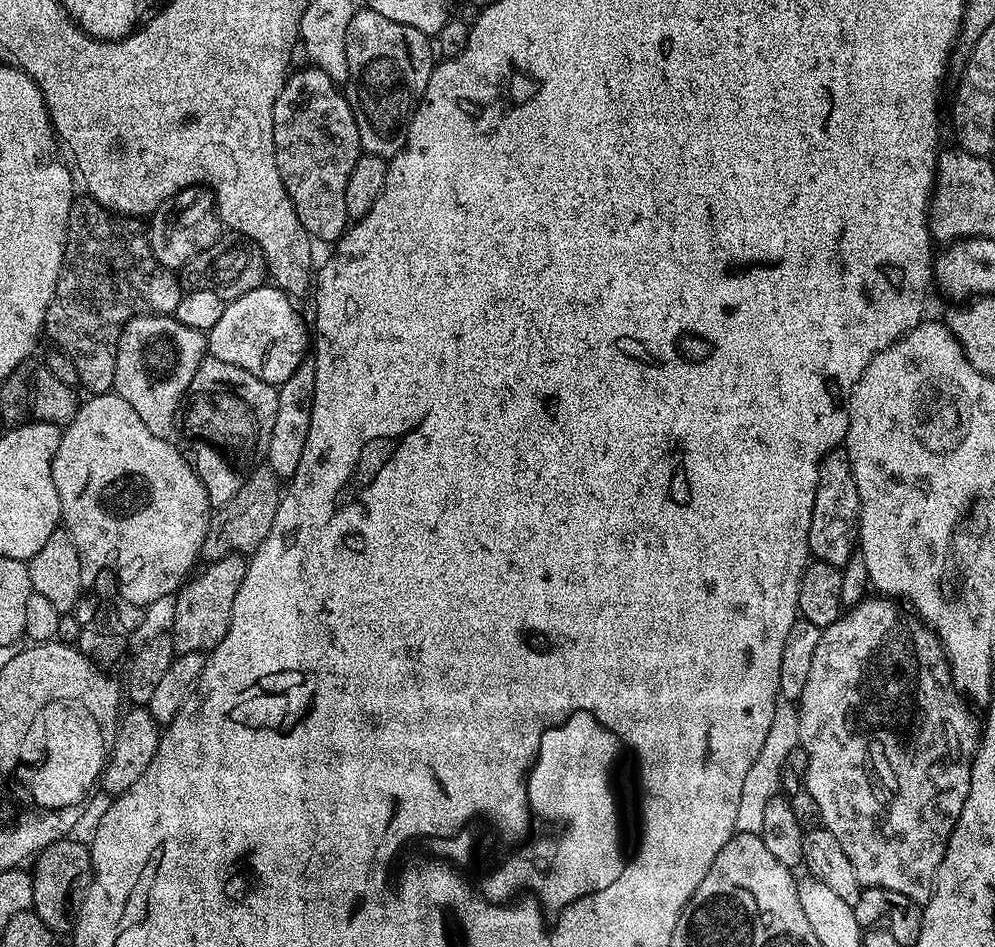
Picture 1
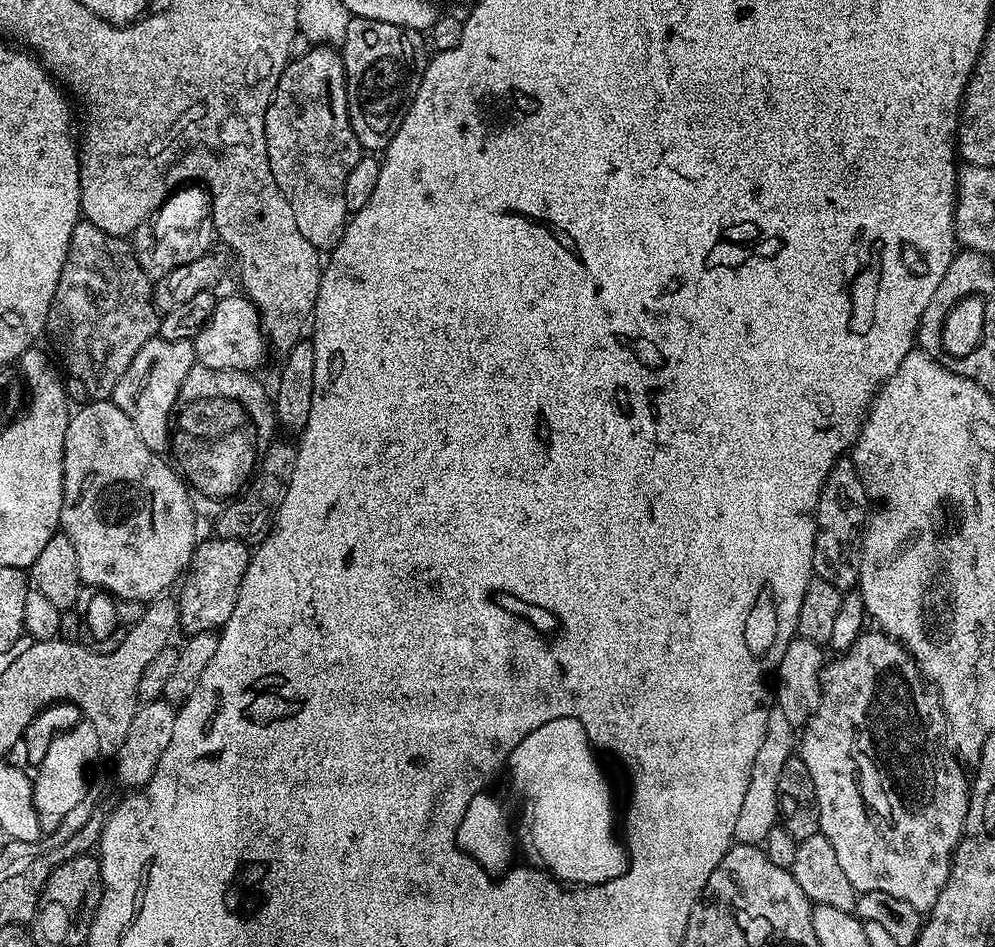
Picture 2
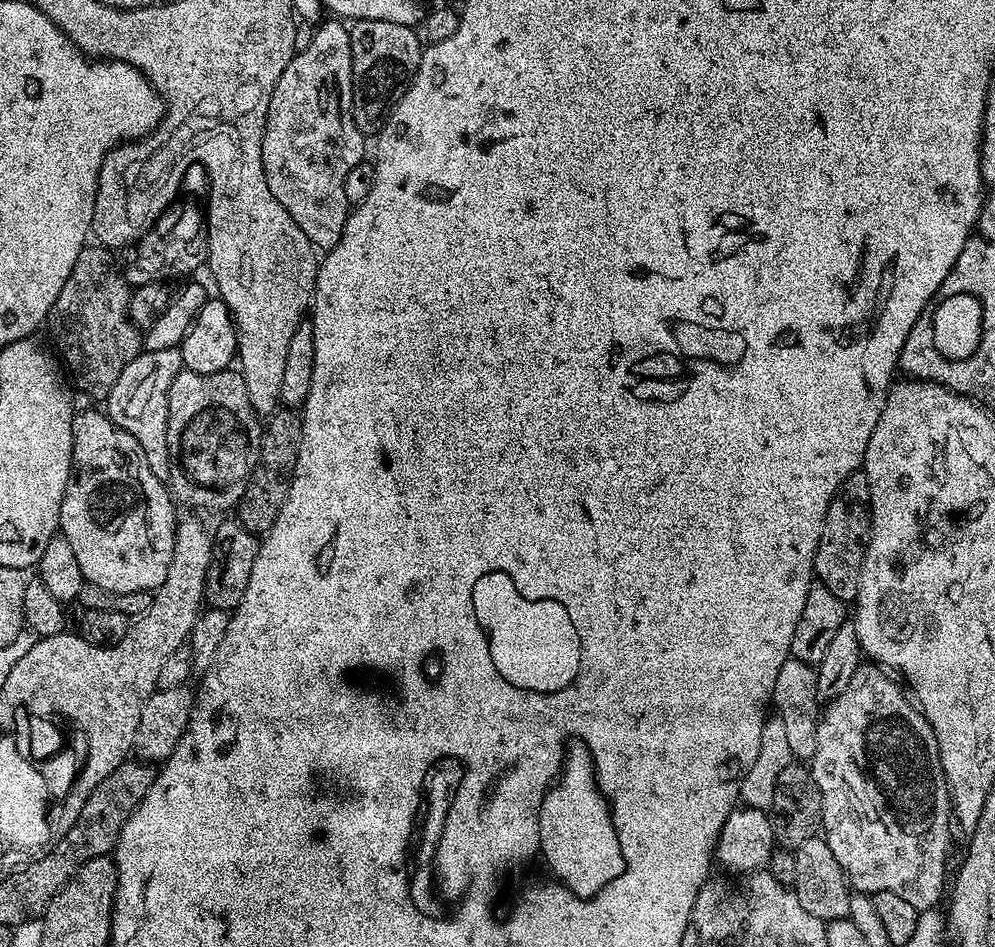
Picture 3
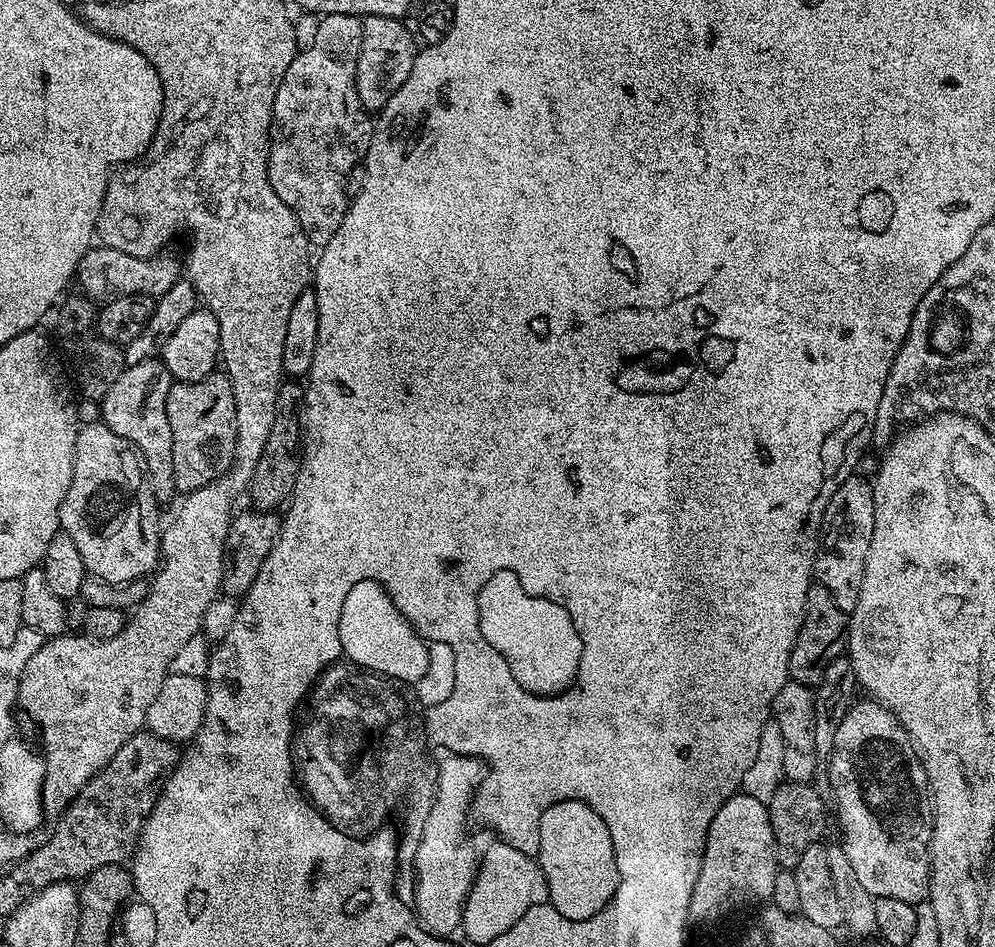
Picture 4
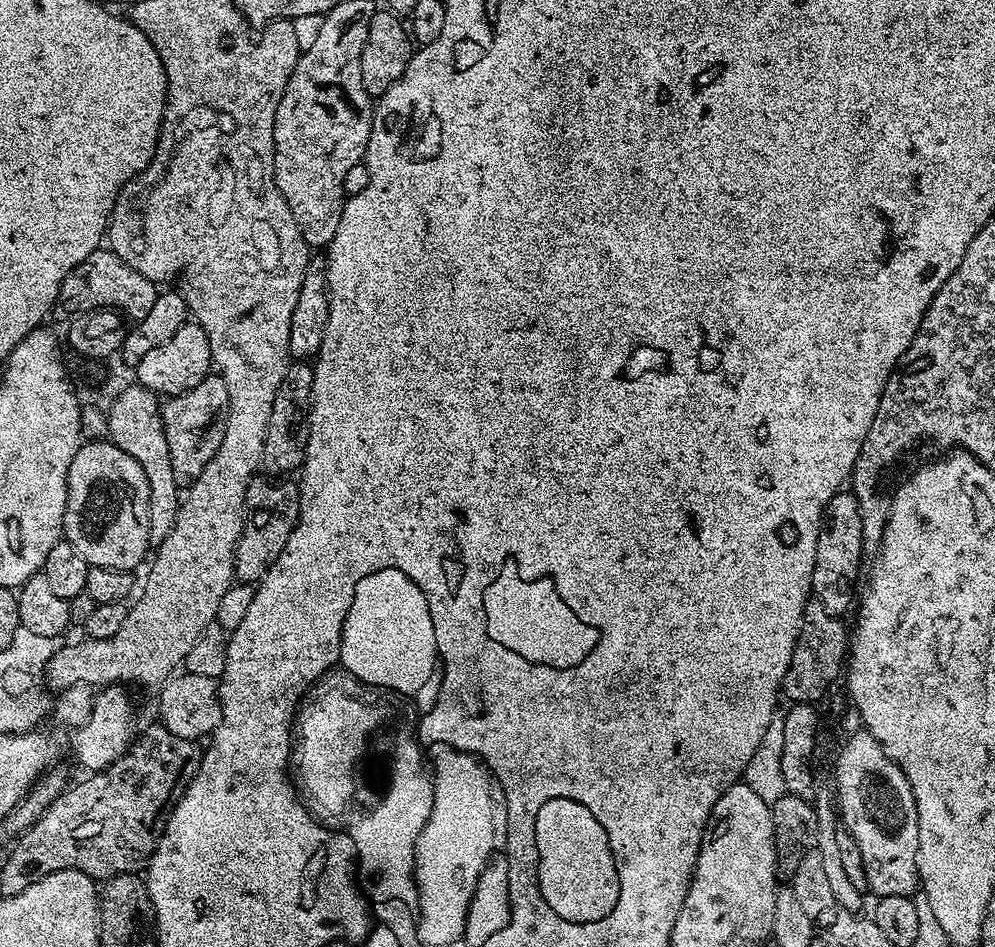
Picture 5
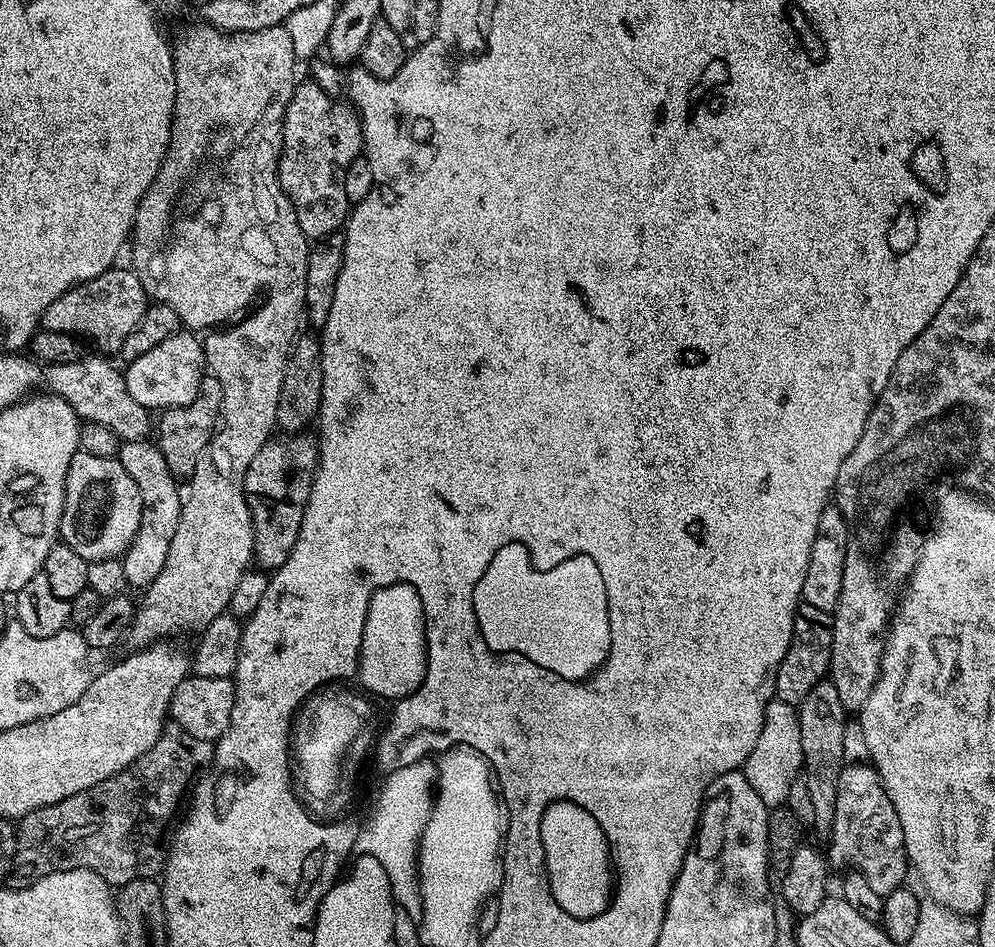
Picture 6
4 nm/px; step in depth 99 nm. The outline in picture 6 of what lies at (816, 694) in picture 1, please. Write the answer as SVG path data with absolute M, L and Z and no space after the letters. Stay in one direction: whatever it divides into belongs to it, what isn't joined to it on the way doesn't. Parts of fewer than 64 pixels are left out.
M849 763L840 769L834 822L830 833L832 849L827 849L826 856L833 865L848 864L844 866L851 866L863 874L866 882L870 882L870 887L879 896L885 897L905 883L910 865L904 852L902 822L898 822L898 810L894 810L894 802L890 802L876 769L871 763L863 763Z

